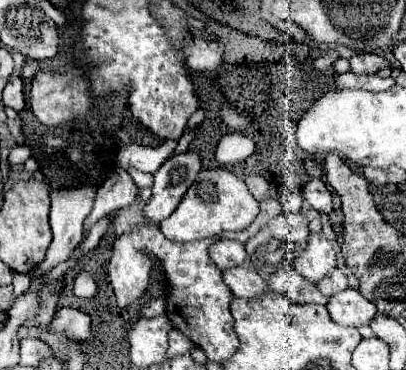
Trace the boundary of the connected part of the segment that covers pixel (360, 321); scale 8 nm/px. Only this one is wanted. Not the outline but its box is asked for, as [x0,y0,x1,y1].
[328,289,378,327]

